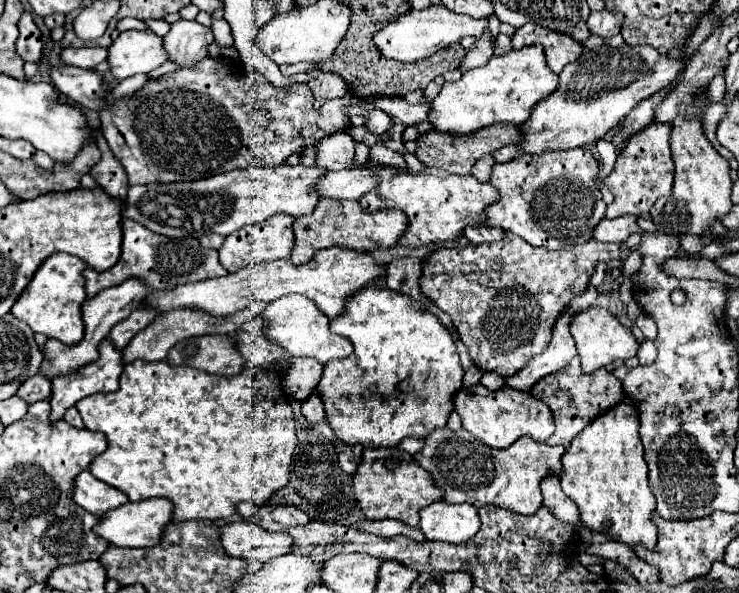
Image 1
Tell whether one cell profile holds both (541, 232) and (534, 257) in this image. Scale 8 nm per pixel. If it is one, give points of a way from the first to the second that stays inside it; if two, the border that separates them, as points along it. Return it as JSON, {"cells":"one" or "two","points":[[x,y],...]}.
{"cells":"two","points":[[504,231],[520,236],[533,246],[545,247],[552,251],[562,247],[585,244],[585,242],[592,239]]}

